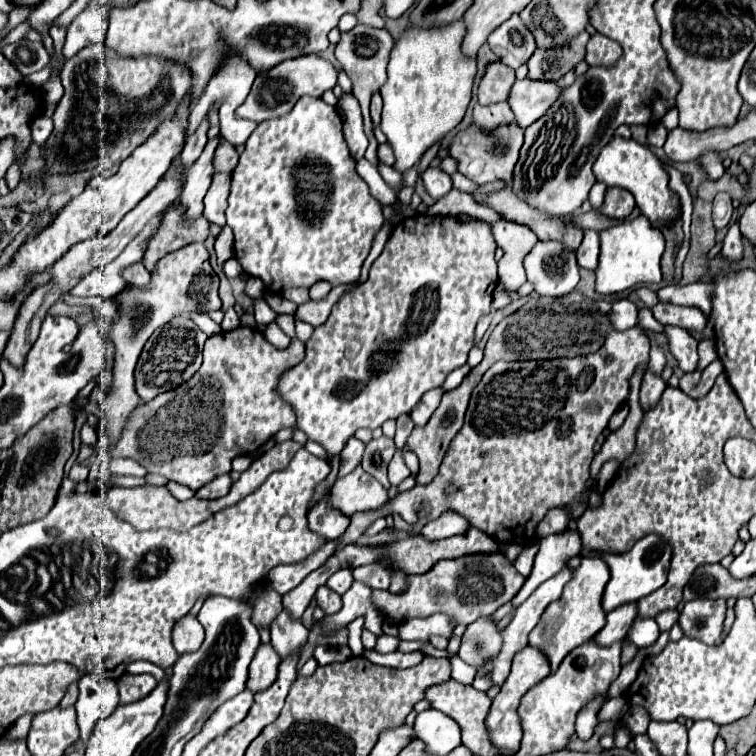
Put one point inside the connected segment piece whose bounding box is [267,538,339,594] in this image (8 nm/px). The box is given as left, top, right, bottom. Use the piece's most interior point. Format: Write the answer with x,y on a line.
283,577

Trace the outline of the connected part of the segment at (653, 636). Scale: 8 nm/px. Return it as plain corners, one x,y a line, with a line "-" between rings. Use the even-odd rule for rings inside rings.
643,618
643,620
635,620
631,632
627,634
627,638
641,648
649,648
651,644
657,642
659,638
659,626
653,618

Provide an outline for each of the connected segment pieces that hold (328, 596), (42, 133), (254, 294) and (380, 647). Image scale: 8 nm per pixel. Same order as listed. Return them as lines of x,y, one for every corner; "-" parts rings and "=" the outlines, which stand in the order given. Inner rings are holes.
321,586
317,590
317,594
315,594
315,600
323,608
325,614
333,614
333,612
337,612
341,608
341,596
335,594
329,586
=
37,118
35,122
31,122
31,138
33,138
33,142
43,146
45,140
49,138
51,130
53,130
51,118
=
249,278
249,282
247,282
247,288
245,288
245,292
251,296
251,298
261,298
263,294
265,294
265,286
263,286
263,282
259,280
259,278
=
379,636
377,638
377,644
375,644
375,650
377,652
393,652
393,650
397,650
397,638
393,638
393,636

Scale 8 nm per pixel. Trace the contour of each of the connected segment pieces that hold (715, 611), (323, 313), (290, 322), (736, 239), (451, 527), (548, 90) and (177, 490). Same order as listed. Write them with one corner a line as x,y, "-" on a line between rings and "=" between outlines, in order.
691,600
685,604
679,624
687,638
701,640
705,644
719,644
721,624
725,618
725,600
=
353,282
353,284
343,284
343,286
333,288
331,294
329,294
325,300
321,300
321,302
311,300
311,302
307,302
307,304
301,304
301,306
297,308
297,312
295,312
295,318
303,320
303,322
309,322
309,324
313,324
313,326
323,324
323,322
327,320
327,316
329,316
329,310
331,310
333,304
343,296
343,292
349,292
349,290
353,290
353,288
357,288
357,282
=
277,314
275,324
277,324
289,338
295,336
295,318
293,318
291,314
=
733,222
727,230
727,236
723,240
722,255
729,261
740,261
743,257
744,249
741,246
741,232
739,232
739,224
=
447,510
447,514
427,522
427,526
421,528
421,534
425,540
441,540
455,534
463,534
467,526
469,522
461,514
455,514
455,510
=
531,78
517,80
509,94
509,106
521,128
539,120
547,108
559,98
561,88
557,82
533,82
=
167,482
167,488
171,490
171,494
177,498
177,500
189,500
193,496
193,490
187,488
187,486
181,486
177,482

